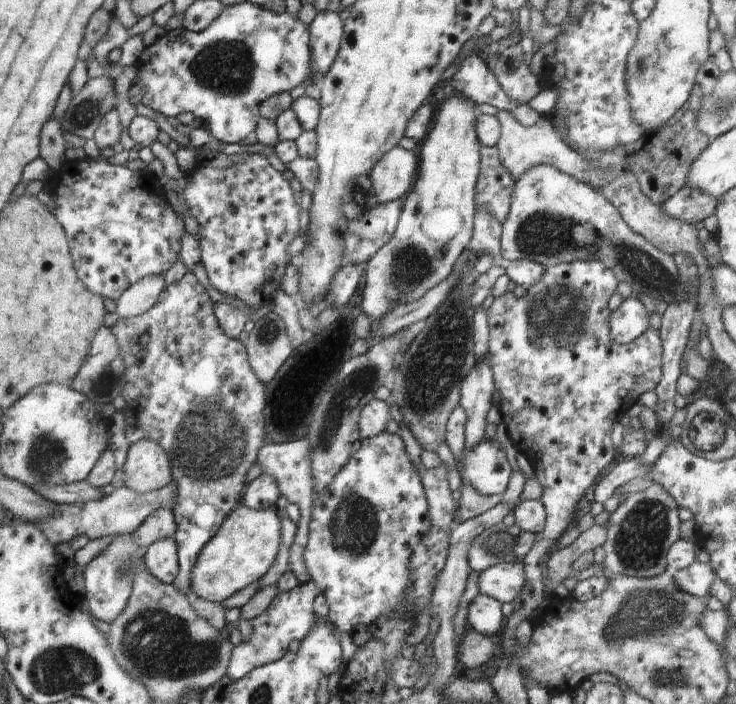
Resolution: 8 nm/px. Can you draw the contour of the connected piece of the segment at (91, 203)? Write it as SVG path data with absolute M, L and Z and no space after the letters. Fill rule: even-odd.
M89 159L89 166L87 168L84 168L82 172L68 179L62 190L57 191L56 194L51 193L56 208L50 210L50 212L57 218L57 221L65 230L77 277L86 285L86 288L90 290L91 293L97 294L103 299L110 298L110 300L117 301L118 298L121 297L121 292L124 292L129 286L132 286L135 282L138 282L138 280L144 277L165 275L166 271L179 259L181 236L186 233L182 219L183 216L178 216L178 210L167 201L166 190L160 188L156 180L150 182L148 178L150 178L150 176L146 176L146 174L143 176L140 172L133 172L124 165L110 164L106 159Z

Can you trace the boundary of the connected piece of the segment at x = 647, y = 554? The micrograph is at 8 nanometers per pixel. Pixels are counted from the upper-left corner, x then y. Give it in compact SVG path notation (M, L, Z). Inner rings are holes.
M652 483L645 490L636 490L630 493L630 496L609 517L607 537L602 544L605 550L602 574L611 580L617 575L649 579L664 573L667 566L668 549L680 539L681 521L678 518L678 509L677 502L658 483Z

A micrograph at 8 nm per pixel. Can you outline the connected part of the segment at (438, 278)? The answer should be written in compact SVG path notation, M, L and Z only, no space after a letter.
M454 92L433 116L430 130L421 144L416 180L404 196L402 214L394 236L364 265L367 283L362 292L362 310L372 322L380 321L398 302L419 299L450 276L455 262L469 245L477 210L475 186L480 174L482 147L475 129L476 107L474 101Z

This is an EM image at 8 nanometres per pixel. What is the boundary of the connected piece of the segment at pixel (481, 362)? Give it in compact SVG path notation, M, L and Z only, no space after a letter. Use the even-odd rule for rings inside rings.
M484 358L476 360L463 378L459 406L467 416L465 424L466 447L473 447L485 438L486 414L490 410L495 393L492 367Z

